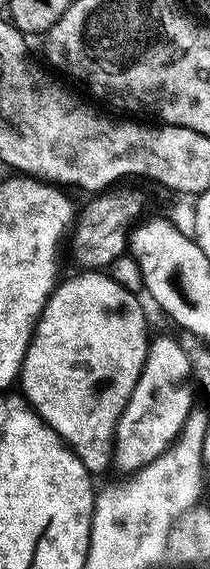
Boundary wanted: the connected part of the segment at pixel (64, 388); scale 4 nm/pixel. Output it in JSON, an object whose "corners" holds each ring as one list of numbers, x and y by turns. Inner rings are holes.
{"corners":[[81,271,78,274,78,277,73,277,70,281,62,280,50,293,49,302,45,304,41,318,37,320,37,325,33,328,33,338,29,340,29,346,21,364,19,386,21,385,22,390,20,389,20,392,25,400,55,430,62,441,72,449,74,455,83,463,85,470,91,475,98,475,97,473,101,473,105,468,108,467,109,469,113,465,113,443,116,427,124,413,124,408,127,407,128,400,131,399,131,393,135,389,135,385,139,382,140,373,144,369,151,334,149,335,149,329,145,326,145,309,141,306,140,300,142,298,138,294,119,287,119,283,115,283,115,279,111,279,108,272,105,271]]}

